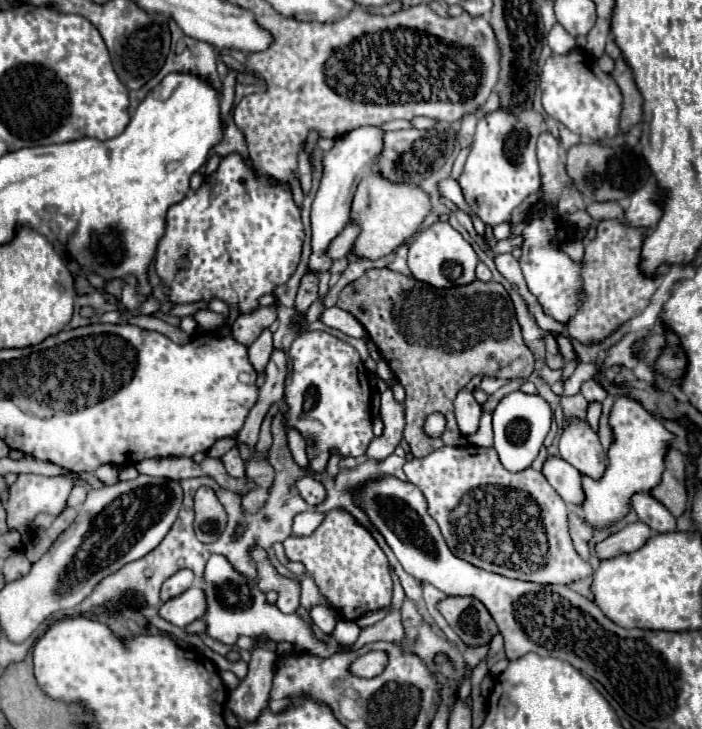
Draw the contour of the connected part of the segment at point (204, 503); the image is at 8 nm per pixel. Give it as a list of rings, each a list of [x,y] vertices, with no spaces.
[[[201,486],[195,492],[195,534],[201,542],[213,542],[225,530],[227,514],[215,496],[215,490]]]

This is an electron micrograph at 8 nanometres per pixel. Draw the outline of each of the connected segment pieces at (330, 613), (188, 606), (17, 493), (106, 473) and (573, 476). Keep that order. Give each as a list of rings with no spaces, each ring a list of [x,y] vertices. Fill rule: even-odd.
[[[317,605],[312,608],[312,620],[325,634],[331,634],[337,620],[339,620],[339,616],[335,614],[333,608],[326,605]]]
[[[197,586],[185,590],[181,596],[175,596],[173,600],[163,602],[159,608],[159,616],[179,628],[185,628],[203,614],[205,614],[205,594]]]
[[[19,474],[17,482],[11,486],[11,498],[7,502],[7,524],[9,530],[19,530],[23,536],[23,544],[29,544],[31,540],[31,530],[29,530],[29,522],[39,514],[39,512],[47,512],[53,516],[59,516],[65,508],[67,508],[67,496],[71,492],[71,488],[75,486],[73,480],[63,478],[63,476],[37,476],[37,474]]]
[[[103,464],[103,466],[101,466],[97,472],[95,472],[95,476],[97,476],[97,478],[103,482],[103,484],[107,484],[107,486],[109,486],[109,484],[113,484],[113,482],[115,482],[117,468],[115,468],[113,464],[109,464],[109,466],[107,466],[107,464]]]
[[[551,458],[543,466],[543,476],[555,488],[555,492],[569,504],[581,506],[585,502],[585,492],[581,488],[581,474],[569,462]]]

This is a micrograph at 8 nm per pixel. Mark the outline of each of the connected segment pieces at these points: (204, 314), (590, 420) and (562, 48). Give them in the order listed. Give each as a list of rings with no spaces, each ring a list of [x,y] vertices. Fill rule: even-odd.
[[[197,310],[195,314],[193,314],[193,318],[195,318],[195,322],[197,324],[201,324],[205,330],[215,330],[215,328],[219,328],[223,322],[225,322],[225,316],[221,316],[221,314],[215,314],[215,312],[209,312],[209,310]]]
[[[593,402],[589,404],[589,412],[587,412],[587,424],[593,428],[593,432],[597,432],[597,424],[599,424],[599,416],[601,416],[601,404],[599,402]]]
[[[555,24],[547,36],[549,40],[549,48],[555,52],[555,54],[569,54],[573,48],[575,48],[575,38],[569,36],[559,24]]]

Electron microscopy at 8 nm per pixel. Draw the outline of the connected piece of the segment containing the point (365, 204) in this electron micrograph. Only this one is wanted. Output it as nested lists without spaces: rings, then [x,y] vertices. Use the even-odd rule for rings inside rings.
[[[377,172],[369,174],[359,182],[351,202],[351,222],[361,228],[351,252],[365,260],[379,260],[403,244],[403,240],[413,236],[429,212],[429,198],[419,186],[393,184],[381,178]]]

